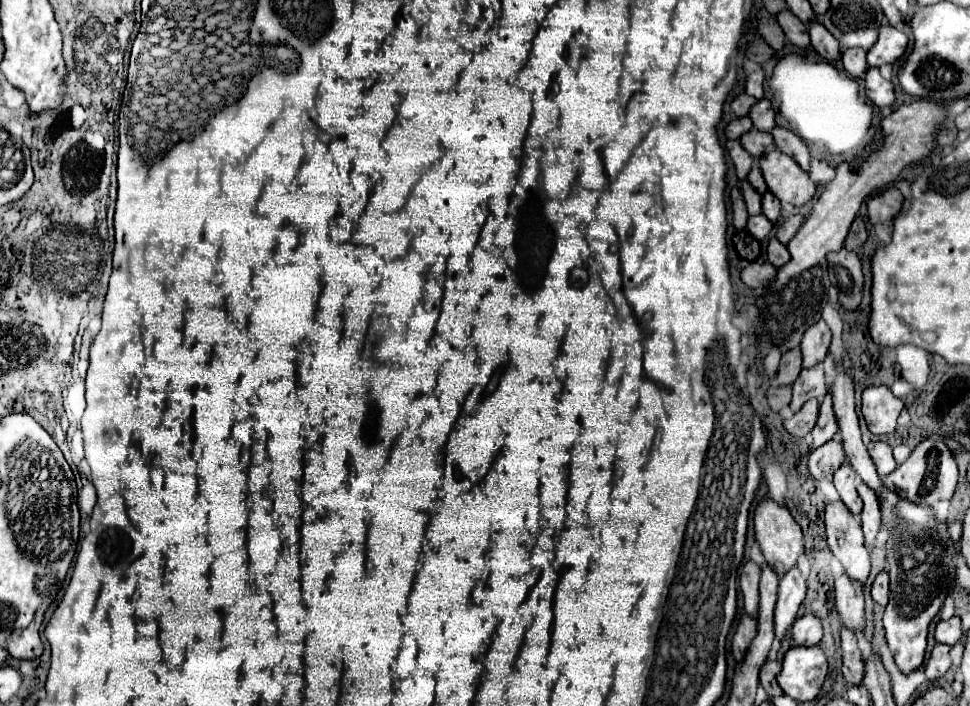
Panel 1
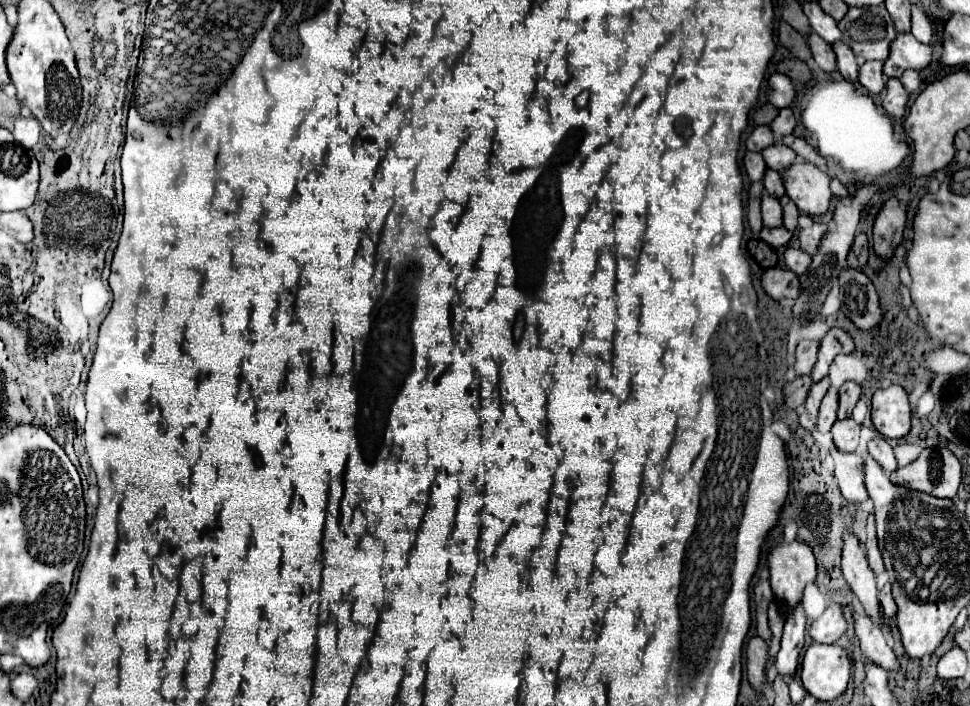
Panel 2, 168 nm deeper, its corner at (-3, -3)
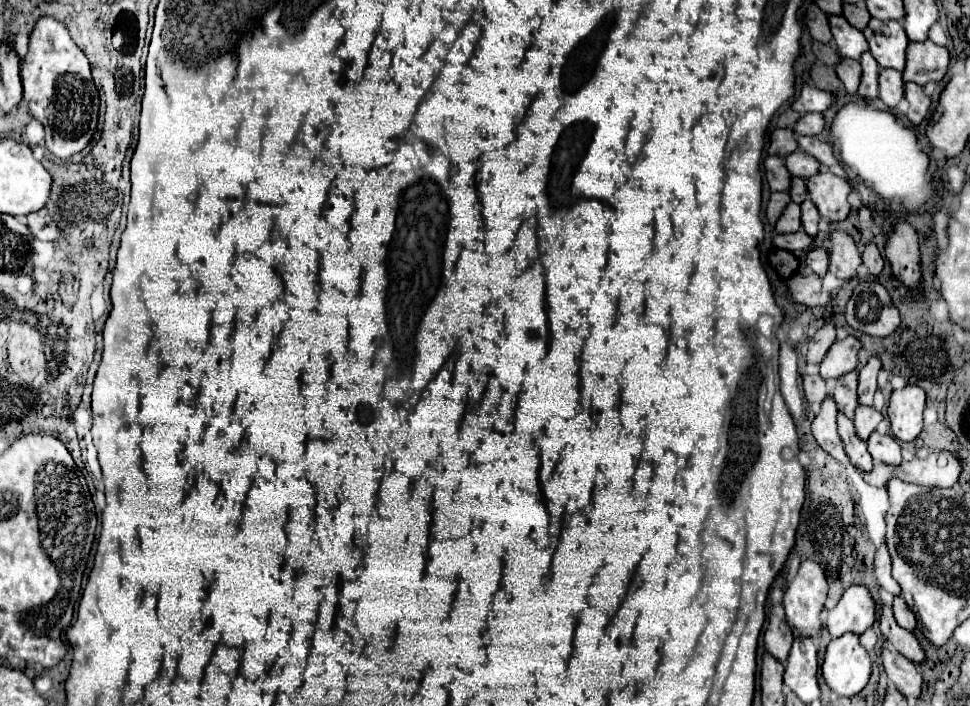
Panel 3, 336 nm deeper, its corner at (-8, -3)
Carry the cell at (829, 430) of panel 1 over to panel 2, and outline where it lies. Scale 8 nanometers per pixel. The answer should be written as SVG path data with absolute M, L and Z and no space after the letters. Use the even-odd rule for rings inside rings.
M846 382L840 386L840 398L838 398L838 420L850 418L852 408L856 406L858 398L860 398L860 386L854 382Z

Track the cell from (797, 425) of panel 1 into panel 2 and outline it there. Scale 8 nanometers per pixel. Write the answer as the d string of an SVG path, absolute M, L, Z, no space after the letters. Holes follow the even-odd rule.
M830 388L818 410L818 422L816 422L818 432L828 432L832 428L832 424L836 422L836 406L838 406L838 390Z

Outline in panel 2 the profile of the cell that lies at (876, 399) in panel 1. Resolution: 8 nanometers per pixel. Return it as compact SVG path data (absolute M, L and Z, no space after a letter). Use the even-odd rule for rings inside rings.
M902 386L876 390L872 396L872 422L884 438L904 438L910 430L908 394Z

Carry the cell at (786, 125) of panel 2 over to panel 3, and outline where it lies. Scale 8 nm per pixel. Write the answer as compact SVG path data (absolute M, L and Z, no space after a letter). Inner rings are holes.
M805 114L801 120L795 124L795 134L807 134L807 136L817 136L825 128L825 118L823 114Z

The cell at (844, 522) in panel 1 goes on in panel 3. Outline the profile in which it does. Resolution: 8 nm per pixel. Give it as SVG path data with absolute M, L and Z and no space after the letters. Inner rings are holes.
M883 606L883 614L881 614L881 632L883 632L883 636L885 636L905 658L909 658L909 660L915 662L915 664L923 664L923 662L925 662L927 656L925 656L921 644L917 642L915 634L903 630L903 628L895 622L893 612L891 612L891 608L887 608L887 606Z

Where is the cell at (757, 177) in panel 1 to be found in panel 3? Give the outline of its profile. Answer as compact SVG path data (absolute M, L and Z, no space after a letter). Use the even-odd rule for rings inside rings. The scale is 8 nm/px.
M793 178L793 186L791 186L789 196L791 196L793 202L797 202L797 204L801 204L801 202L807 198L807 186L805 186L805 180L803 180L803 178Z

